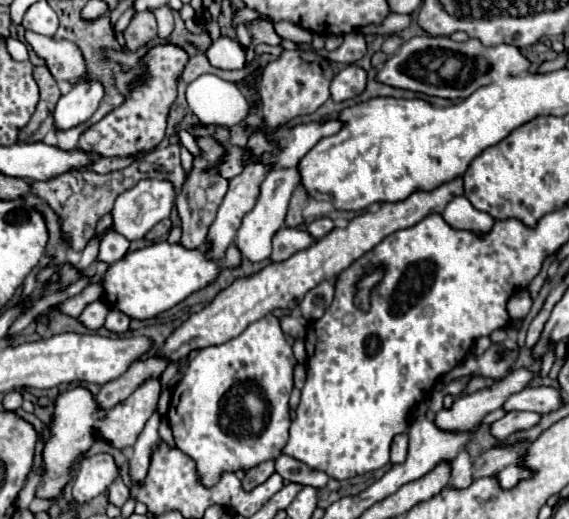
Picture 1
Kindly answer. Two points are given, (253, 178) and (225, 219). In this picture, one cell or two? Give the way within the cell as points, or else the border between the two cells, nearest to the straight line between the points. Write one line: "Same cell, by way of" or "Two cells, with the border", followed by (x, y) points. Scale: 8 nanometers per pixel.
Same cell, by way of (246, 198)

